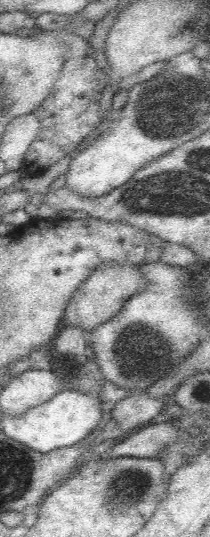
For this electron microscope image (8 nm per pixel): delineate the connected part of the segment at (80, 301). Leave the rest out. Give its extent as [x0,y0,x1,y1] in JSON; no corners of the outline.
[64,264,145,333]

